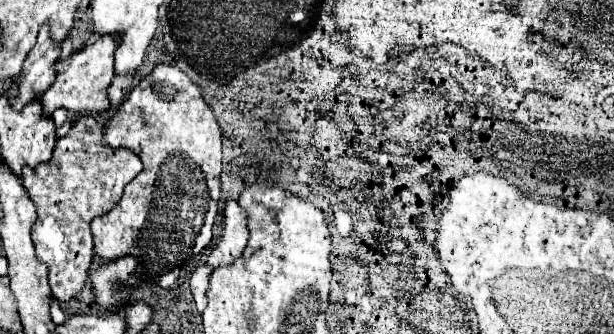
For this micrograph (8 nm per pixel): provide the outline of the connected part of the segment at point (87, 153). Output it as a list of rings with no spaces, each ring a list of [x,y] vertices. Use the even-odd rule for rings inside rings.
[[[79,116],[73,122],[69,134],[57,138],[55,152],[49,162],[37,164],[37,168],[25,168],[25,172],[21,172],[23,186],[37,208],[37,222],[33,224],[31,232],[35,256],[43,264],[47,264],[51,296],[59,306],[77,298],[87,282],[87,270],[93,260],[93,234],[89,230],[91,220],[115,208],[123,196],[123,188],[143,170],[143,164],[135,152],[131,152],[129,148],[111,150],[109,146],[105,146],[103,134],[103,126],[93,116]]]

